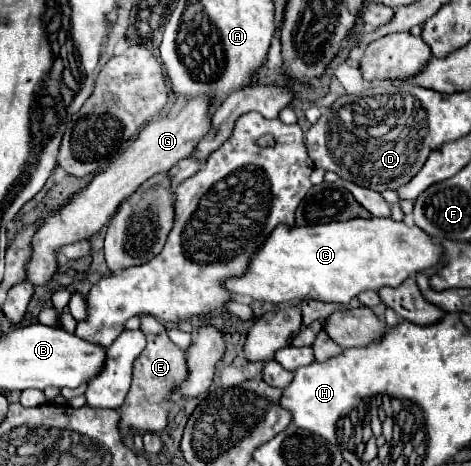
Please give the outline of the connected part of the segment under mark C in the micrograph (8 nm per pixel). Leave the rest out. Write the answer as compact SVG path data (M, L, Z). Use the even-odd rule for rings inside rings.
M355 218L315 226L279 224L271 232L271 238L253 254L245 274L223 280L223 286L227 286L231 294L271 304L311 298L347 304L365 290L399 286L405 278L435 266L441 254L443 248L421 228L395 222L393 218Z

